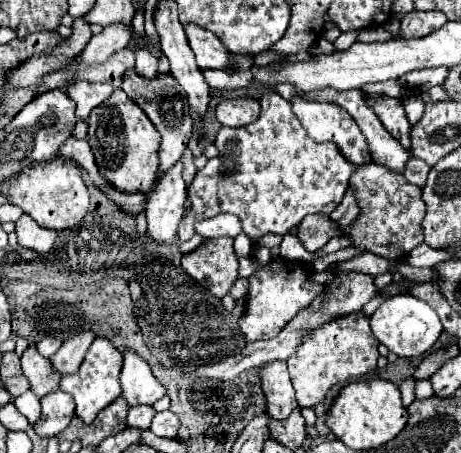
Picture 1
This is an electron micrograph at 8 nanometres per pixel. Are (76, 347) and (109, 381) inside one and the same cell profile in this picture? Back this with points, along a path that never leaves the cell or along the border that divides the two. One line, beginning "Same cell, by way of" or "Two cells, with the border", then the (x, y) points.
Two cells, with the border (61, 378), (78, 372), (87, 350), (89, 350), (96, 337)

